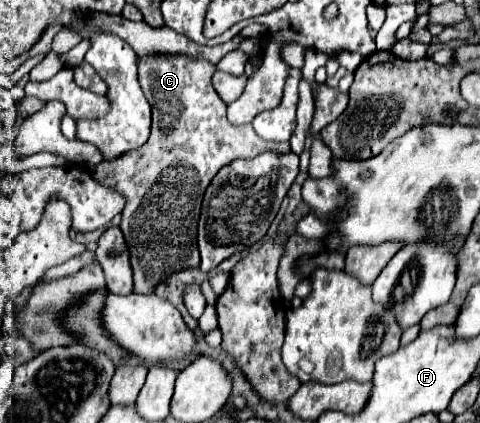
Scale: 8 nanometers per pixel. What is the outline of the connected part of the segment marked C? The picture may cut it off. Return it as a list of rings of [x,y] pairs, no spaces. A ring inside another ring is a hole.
[[[149,54],[139,62],[139,84],[153,108],[153,128],[147,144],[117,160],[91,168],[91,176],[115,188],[127,200],[121,230],[131,252],[135,292],[151,294],[167,276],[199,266],[197,220],[205,188],[225,164],[235,158],[255,158],[261,152],[289,152],[287,142],[261,140],[251,126],[233,126],[225,118],[225,102],[217,96],[211,78],[215,66],[183,54]],[[185,166],[195,176],[165,176],[171,168]]]

